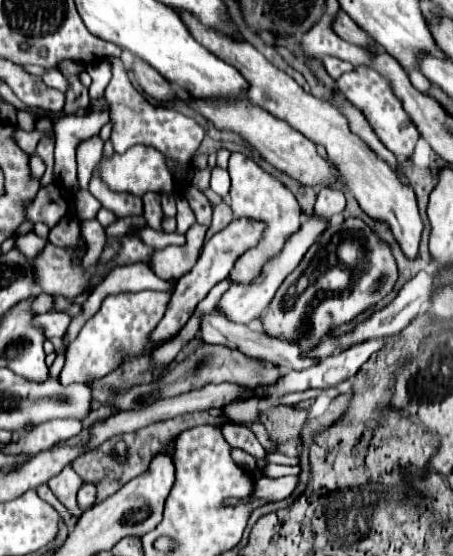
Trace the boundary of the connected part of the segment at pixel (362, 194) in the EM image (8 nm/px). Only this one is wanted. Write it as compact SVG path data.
M182 17L184 25L188 25L190 33L194 33L194 39L198 39L204 47L208 47L214 55L236 67L242 77L250 83L250 89L246 91L246 97L274 117L286 121L290 127L296 131L304 133L310 141L320 143L326 147L328 159L336 163L340 169L342 177L346 177L346 185L356 197L358 205L366 215L370 215L376 221L384 221L388 229L392 231L396 243L400 245L402 253L414 261L418 257L418 247L420 247L420 237L424 231L424 221L418 211L418 201L416 193L412 187L402 185L396 177L396 173L388 167L386 161L382 161L358 135L354 135L348 127L348 119L334 107L326 105L326 101L314 97L312 93L306 93L290 75L284 71L276 69L268 59L258 53L250 43L246 41L222 41L222 37L214 37L214 33L206 33L202 25L194 25L190 17Z

